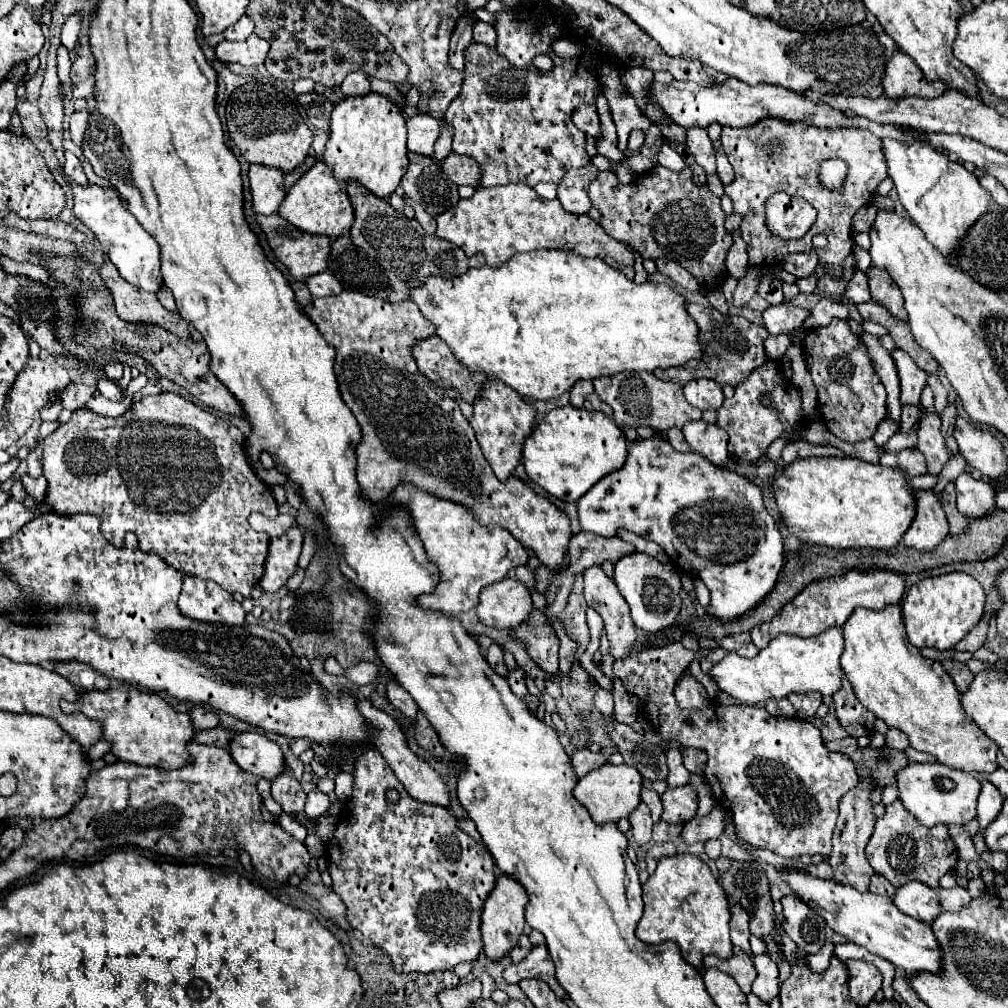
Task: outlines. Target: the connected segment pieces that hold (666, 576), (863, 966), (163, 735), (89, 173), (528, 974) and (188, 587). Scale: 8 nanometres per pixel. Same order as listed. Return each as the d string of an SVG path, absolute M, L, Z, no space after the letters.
M639 552L623 556L615 564L615 584L631 608L631 618L633 618L635 628L639 628L641 632L645 632L649 636L655 636L661 630L671 628L677 622L679 612L683 608L679 576L681 574L675 564L671 564L671 562L661 564L659 560L655 560L647 554L639 554Z
M847 960L845 964L849 968L851 998L859 1006L867 1006L873 1000L873 996L881 990L881 982L883 982L881 972L873 964L863 960Z
M115 684L107 690L81 692L81 698L67 706L69 712L83 712L91 720L99 720L103 724L103 738L113 744L111 752L123 762L175 770L183 764L191 764L193 760L187 750L189 740L193 740L193 736L197 734L191 716L177 712L153 690L143 690L129 684Z
M84 158L84 162L82 162L82 166L89 182L91 182L92 184L103 186L105 188L113 189L111 184L109 184L109 182L107 182L104 178L101 178L100 176L97 176L97 174L95 174L92 166L89 164L86 158Z
M541 944L541 946L535 946L523 962L511 964L509 968L505 968L503 976L505 976L505 980L511 982L511 984L513 984L513 982L519 982L519 980L523 980L523 978L539 978L539 980L547 982L549 988L551 988L559 998L567 996L567 992L559 986L559 982L557 982L557 978L555 978L555 966L553 966L551 956L549 956L549 952L547 952L547 948L545 948L543 944Z
M185 576L177 608L183 616L199 622L231 626L241 626L245 622L243 606L233 600L229 592L219 584L195 576Z

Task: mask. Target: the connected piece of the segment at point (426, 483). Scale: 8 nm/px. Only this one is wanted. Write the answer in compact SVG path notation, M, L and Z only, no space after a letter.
M343 290L337 296L313 298L305 306L305 314L313 320L321 336L337 350L335 376L339 390L345 404L351 408L363 428L363 440L357 446L357 482L361 484L363 496L367 500L381 502L399 486L399 482L409 480L435 496L465 504L481 524L499 524L507 528L525 548L535 552L543 566L553 570L565 562L567 544L573 536L569 518L545 496L535 494L517 476L509 476L507 482L499 482L493 476L489 464L483 460L479 444L473 436L473 428L461 414L459 404L447 398L439 384L427 380L419 372L411 348L417 342L431 338L435 334L435 326L421 314L415 302L405 300L391 304L355 290Z

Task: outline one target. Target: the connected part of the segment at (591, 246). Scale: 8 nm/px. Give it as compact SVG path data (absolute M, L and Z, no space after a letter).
M523 182L477 188L471 198L461 198L453 208L437 216L437 236L459 246L469 258L483 254L489 266L505 264L517 252L557 248L571 250L583 258L601 258L605 264L621 270L629 280L635 274L633 252L627 244L607 236L607 232L587 214L569 214L561 208L559 200L541 198Z

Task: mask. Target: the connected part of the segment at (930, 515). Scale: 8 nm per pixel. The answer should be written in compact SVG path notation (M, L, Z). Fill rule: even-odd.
M915 492L917 496L917 516L903 536L903 544L915 550L929 552L945 540L949 534L947 516L941 502L931 492Z

